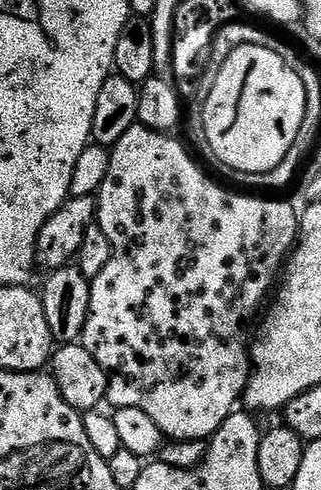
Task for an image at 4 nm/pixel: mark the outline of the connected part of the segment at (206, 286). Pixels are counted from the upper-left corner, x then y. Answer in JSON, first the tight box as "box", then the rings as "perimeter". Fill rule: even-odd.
{"box":[80,123,299,460],"perimeter":[[[134,123],[123,137],[109,152],[110,167],[107,169],[106,179],[97,191],[96,226],[101,226],[105,239],[109,242],[108,250],[111,252],[107,261],[107,269],[99,273],[99,277],[91,280],[89,292],[89,312],[85,328],[81,334],[80,342],[103,365],[105,372],[109,374],[108,406],[130,407],[133,411],[121,411],[112,416],[115,430],[119,433],[119,441],[122,448],[135,453],[141,460],[148,460],[156,456],[163,446],[161,431],[173,441],[182,439],[208,440],[223,425],[228,415],[233,414],[235,408],[242,402],[245,394],[245,386],[249,383],[251,370],[251,331],[249,335],[249,322],[253,314],[261,307],[269,286],[278,282],[283,271],[283,264],[287,256],[294,250],[299,238],[299,211],[289,203],[280,203],[277,199],[256,199],[253,193],[238,193],[236,190],[224,191],[217,183],[212,183],[203,172],[197,168],[195,160],[189,156],[189,151],[173,139],[172,134],[164,131],[152,131],[150,127],[144,127],[141,123]]]}

